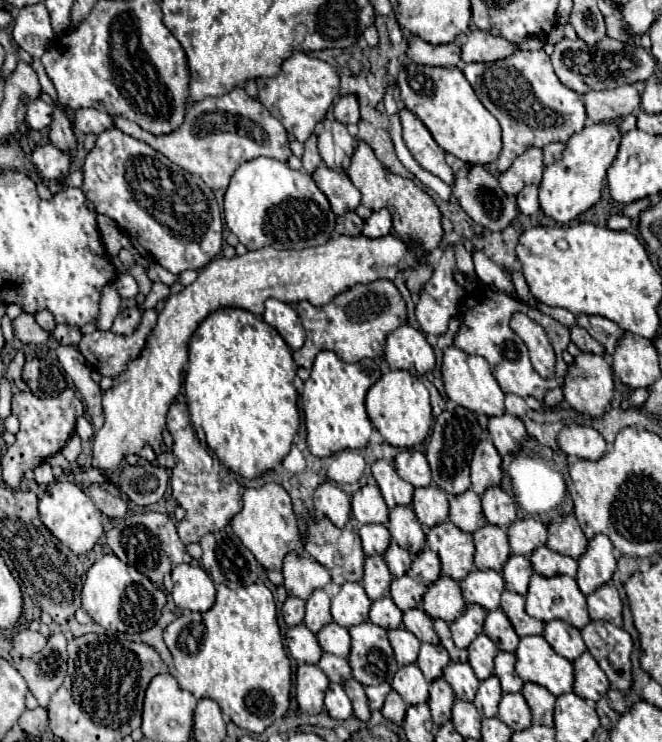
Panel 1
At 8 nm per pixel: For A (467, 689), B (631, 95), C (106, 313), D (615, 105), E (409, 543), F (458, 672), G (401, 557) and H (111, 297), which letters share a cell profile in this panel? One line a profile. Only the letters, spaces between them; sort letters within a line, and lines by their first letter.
A F
B D
C H
E
G

